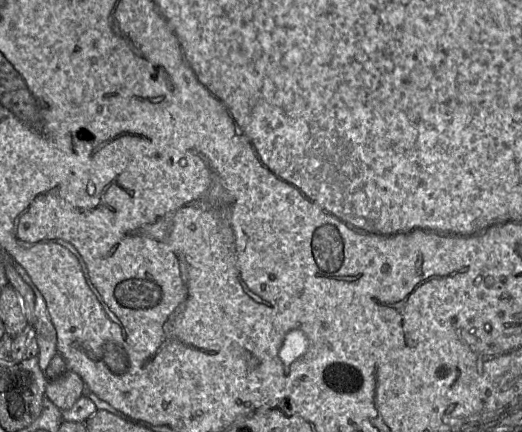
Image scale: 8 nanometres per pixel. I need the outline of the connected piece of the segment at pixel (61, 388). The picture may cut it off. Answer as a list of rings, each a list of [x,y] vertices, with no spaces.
[[[67,370],[61,377],[48,380],[45,396],[61,411],[70,409],[75,402],[86,394],[86,385],[81,377]]]

